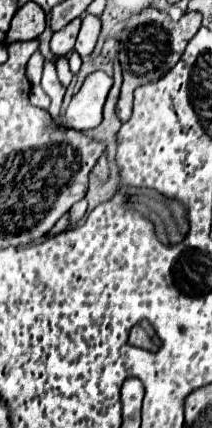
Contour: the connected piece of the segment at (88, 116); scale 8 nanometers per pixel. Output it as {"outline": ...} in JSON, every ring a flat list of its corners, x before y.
{"outline":[[93,72,87,76,81,90,73,96,67,112,63,116,51,118,53,126,71,130,91,130,103,120,103,104,111,90,113,80,105,72]]}

